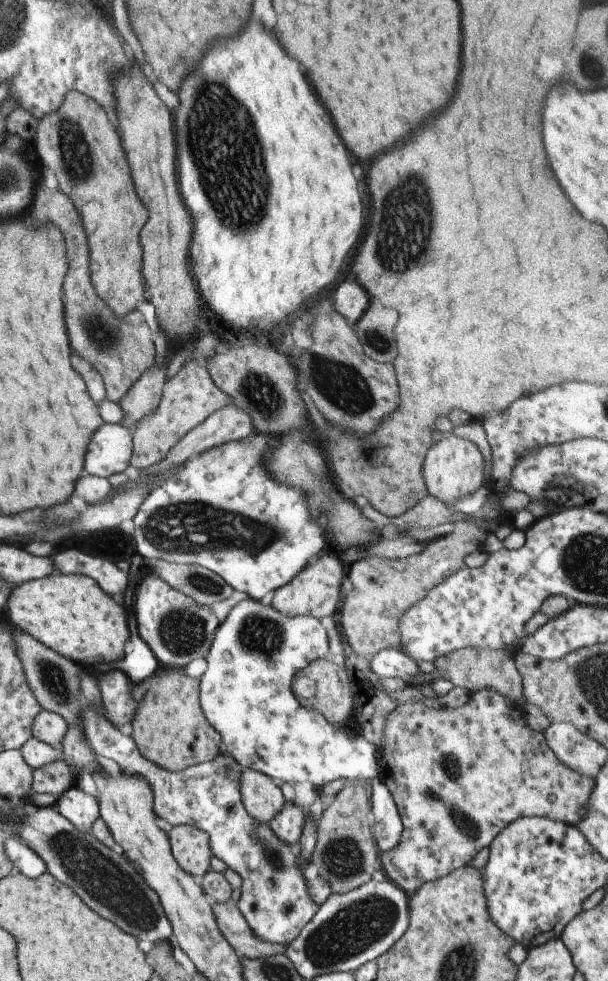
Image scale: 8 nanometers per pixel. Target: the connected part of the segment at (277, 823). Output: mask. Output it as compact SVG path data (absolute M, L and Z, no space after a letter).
M285 802L282 810L278 810L274 814L274 818L270 820L270 826L282 842L286 842L288 846L297 846L300 838L302 838L304 820L306 820L306 812L301 806L295 802L290 802L290 804Z

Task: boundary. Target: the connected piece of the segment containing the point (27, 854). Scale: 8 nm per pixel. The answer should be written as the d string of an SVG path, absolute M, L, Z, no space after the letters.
M7 838L4 841L4 852L15 865L14 870L22 872L26 878L38 878L47 871L47 866L42 858L18 838Z

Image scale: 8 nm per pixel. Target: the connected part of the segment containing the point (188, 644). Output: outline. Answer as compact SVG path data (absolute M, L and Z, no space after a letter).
M150 574L138 588L134 614L140 638L150 646L160 667L182 668L196 658L210 654L214 634L221 624L211 606L198 604L162 578Z

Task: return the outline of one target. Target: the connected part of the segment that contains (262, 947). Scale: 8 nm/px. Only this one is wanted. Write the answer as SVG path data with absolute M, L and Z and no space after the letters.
M236 901L213 902L213 913L226 942L232 946L240 958L260 958L260 956L284 955L288 946L266 944L258 940L242 916Z

